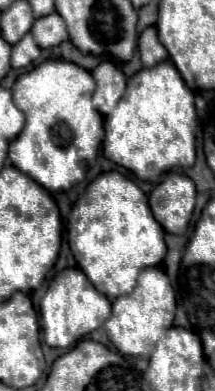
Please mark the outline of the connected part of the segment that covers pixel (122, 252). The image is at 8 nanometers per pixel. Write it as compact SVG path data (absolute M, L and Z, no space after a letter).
M115 170L103 172L89 184L85 198L73 208L69 226L69 242L79 256L79 266L109 300L131 294L141 270L163 264L167 252L164 235L151 214L148 196Z

